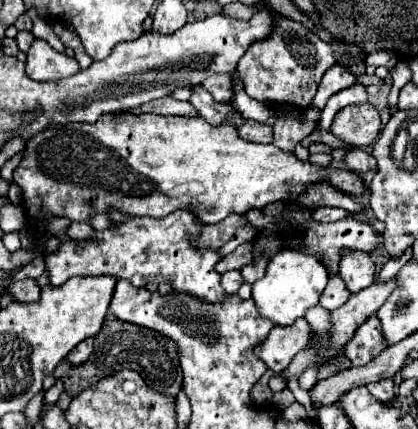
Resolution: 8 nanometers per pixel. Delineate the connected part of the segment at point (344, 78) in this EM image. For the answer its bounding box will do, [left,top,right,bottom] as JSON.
[312,64,356,110]

